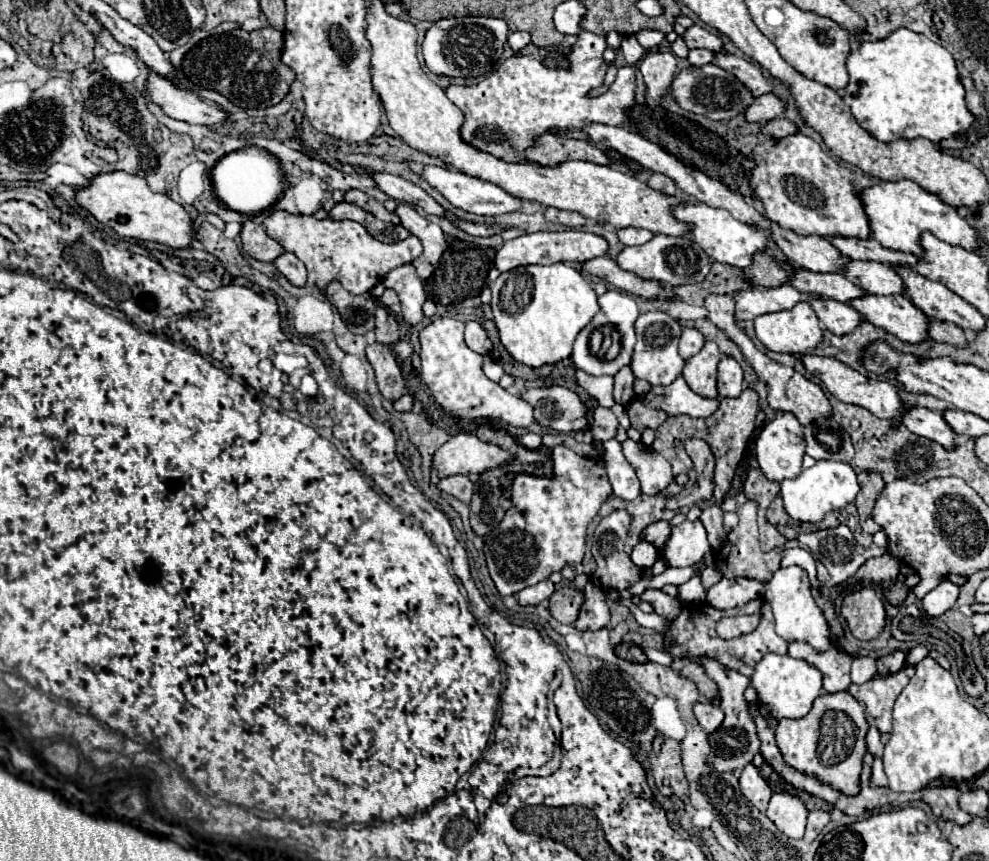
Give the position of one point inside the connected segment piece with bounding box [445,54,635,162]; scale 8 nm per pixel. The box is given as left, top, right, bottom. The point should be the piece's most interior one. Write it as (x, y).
(504, 113)

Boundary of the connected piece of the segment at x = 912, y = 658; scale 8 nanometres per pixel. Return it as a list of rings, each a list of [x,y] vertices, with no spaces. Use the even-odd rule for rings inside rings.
[[[919,644],[919,646],[911,648],[911,650],[905,654],[905,660],[907,660],[907,664],[909,664],[909,666],[915,666],[915,664],[917,664],[917,662],[921,662],[927,654],[929,654],[929,648]]]

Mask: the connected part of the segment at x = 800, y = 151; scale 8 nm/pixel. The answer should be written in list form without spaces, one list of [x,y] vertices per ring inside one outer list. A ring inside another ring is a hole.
[[[791,134],[785,138],[763,140],[753,148],[753,162],[755,168],[749,174],[753,194],[763,202],[765,214],[779,226],[801,236],[869,236],[869,222],[865,218],[859,192],[865,186],[873,186],[873,180],[849,170],[843,162],[825,154],[809,136]]]

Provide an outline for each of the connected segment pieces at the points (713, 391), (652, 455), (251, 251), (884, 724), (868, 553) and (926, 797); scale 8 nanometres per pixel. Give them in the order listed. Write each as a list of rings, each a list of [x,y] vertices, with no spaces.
[[[705,342],[699,354],[685,362],[683,378],[693,392],[703,398],[717,398],[717,364],[721,360],[715,342]]]
[[[625,440],[621,444],[625,458],[629,460],[629,464],[635,468],[637,478],[641,482],[641,492],[655,496],[661,490],[665,490],[673,480],[687,480],[685,476],[681,478],[673,478],[671,466],[665,458],[661,458],[661,454],[657,454],[655,450],[647,450],[643,444],[633,442],[633,440]]]
[[[247,220],[243,224],[241,240],[243,240],[245,254],[249,254],[251,258],[259,262],[273,262],[275,258],[279,258],[285,252],[279,242],[273,242],[273,238],[265,234],[263,224],[255,224],[253,220]]]
[[[899,670],[891,676],[875,676],[873,680],[857,686],[849,686],[849,694],[865,704],[867,714],[871,714],[877,722],[879,732],[891,732],[891,712],[897,696],[909,682],[909,670]]]
[[[839,524],[837,528],[827,528],[827,530],[817,530],[817,532],[811,532],[811,534],[797,534],[791,526],[777,526],[777,530],[785,536],[785,538],[797,538],[803,546],[807,546],[813,554],[813,558],[821,560],[823,566],[827,568],[827,572],[831,574],[831,580],[825,584],[825,586],[837,586],[841,582],[845,582],[849,576],[853,576],[857,572],[857,568],[869,560],[869,558],[875,558],[875,556],[883,556],[887,552],[887,536],[883,530],[879,530],[875,536],[873,536],[873,544],[871,548],[863,548],[861,544],[857,544],[857,540],[853,538],[851,530],[843,524]]]
[[[941,786],[941,788],[925,788],[925,790],[919,790],[915,792],[915,800],[923,800],[931,806],[933,814],[939,818],[939,820],[953,820],[955,824],[959,826],[965,826],[969,824],[973,818],[963,812],[957,804],[957,798],[959,798],[959,790],[953,788],[953,786]]]

